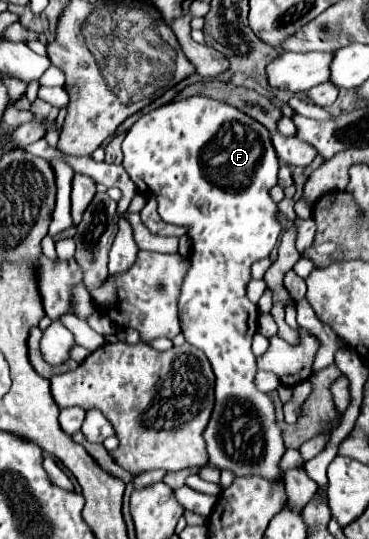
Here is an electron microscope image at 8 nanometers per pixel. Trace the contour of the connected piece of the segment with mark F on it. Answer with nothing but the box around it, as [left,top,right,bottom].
[123,95,285,481]

